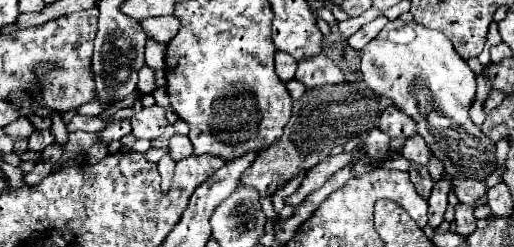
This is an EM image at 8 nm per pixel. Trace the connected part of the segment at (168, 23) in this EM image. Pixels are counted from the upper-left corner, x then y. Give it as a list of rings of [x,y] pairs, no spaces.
[[[156,16],[156,18],[140,20],[140,26],[148,38],[152,38],[160,44],[168,44],[178,34],[180,22],[176,16]]]

